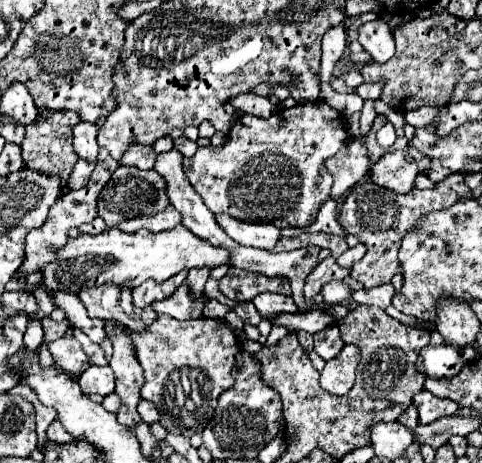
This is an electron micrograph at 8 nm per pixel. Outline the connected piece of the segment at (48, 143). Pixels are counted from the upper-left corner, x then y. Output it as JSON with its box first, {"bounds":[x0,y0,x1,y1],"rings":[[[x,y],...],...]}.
{"bounds":[22,109,80,187],"rings":[[[42,109],[34,121],[34,125],[26,125],[26,137],[22,141],[22,159],[28,169],[34,169],[38,173],[56,175],[62,181],[62,187],[68,185],[70,173],[74,169],[74,163],[78,161],[78,155],[72,147],[72,127],[80,121],[78,113],[70,111],[50,111]]]}

